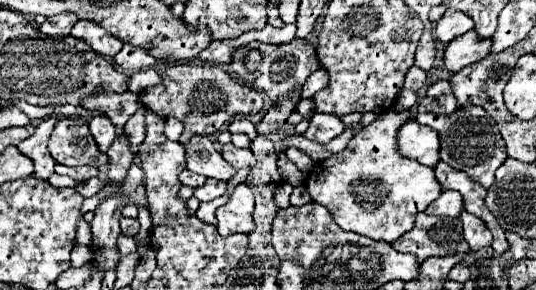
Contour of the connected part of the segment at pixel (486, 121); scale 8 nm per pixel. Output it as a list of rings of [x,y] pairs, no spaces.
[[[469,105],[469,107],[459,107],[453,115],[425,113],[417,115],[415,119],[421,125],[427,125],[439,133],[441,159],[447,165],[451,165],[457,171],[465,171],[473,181],[477,181],[485,189],[489,189],[495,183],[495,171],[507,159],[507,151],[505,151],[505,141],[497,131],[497,123],[483,107]]]

